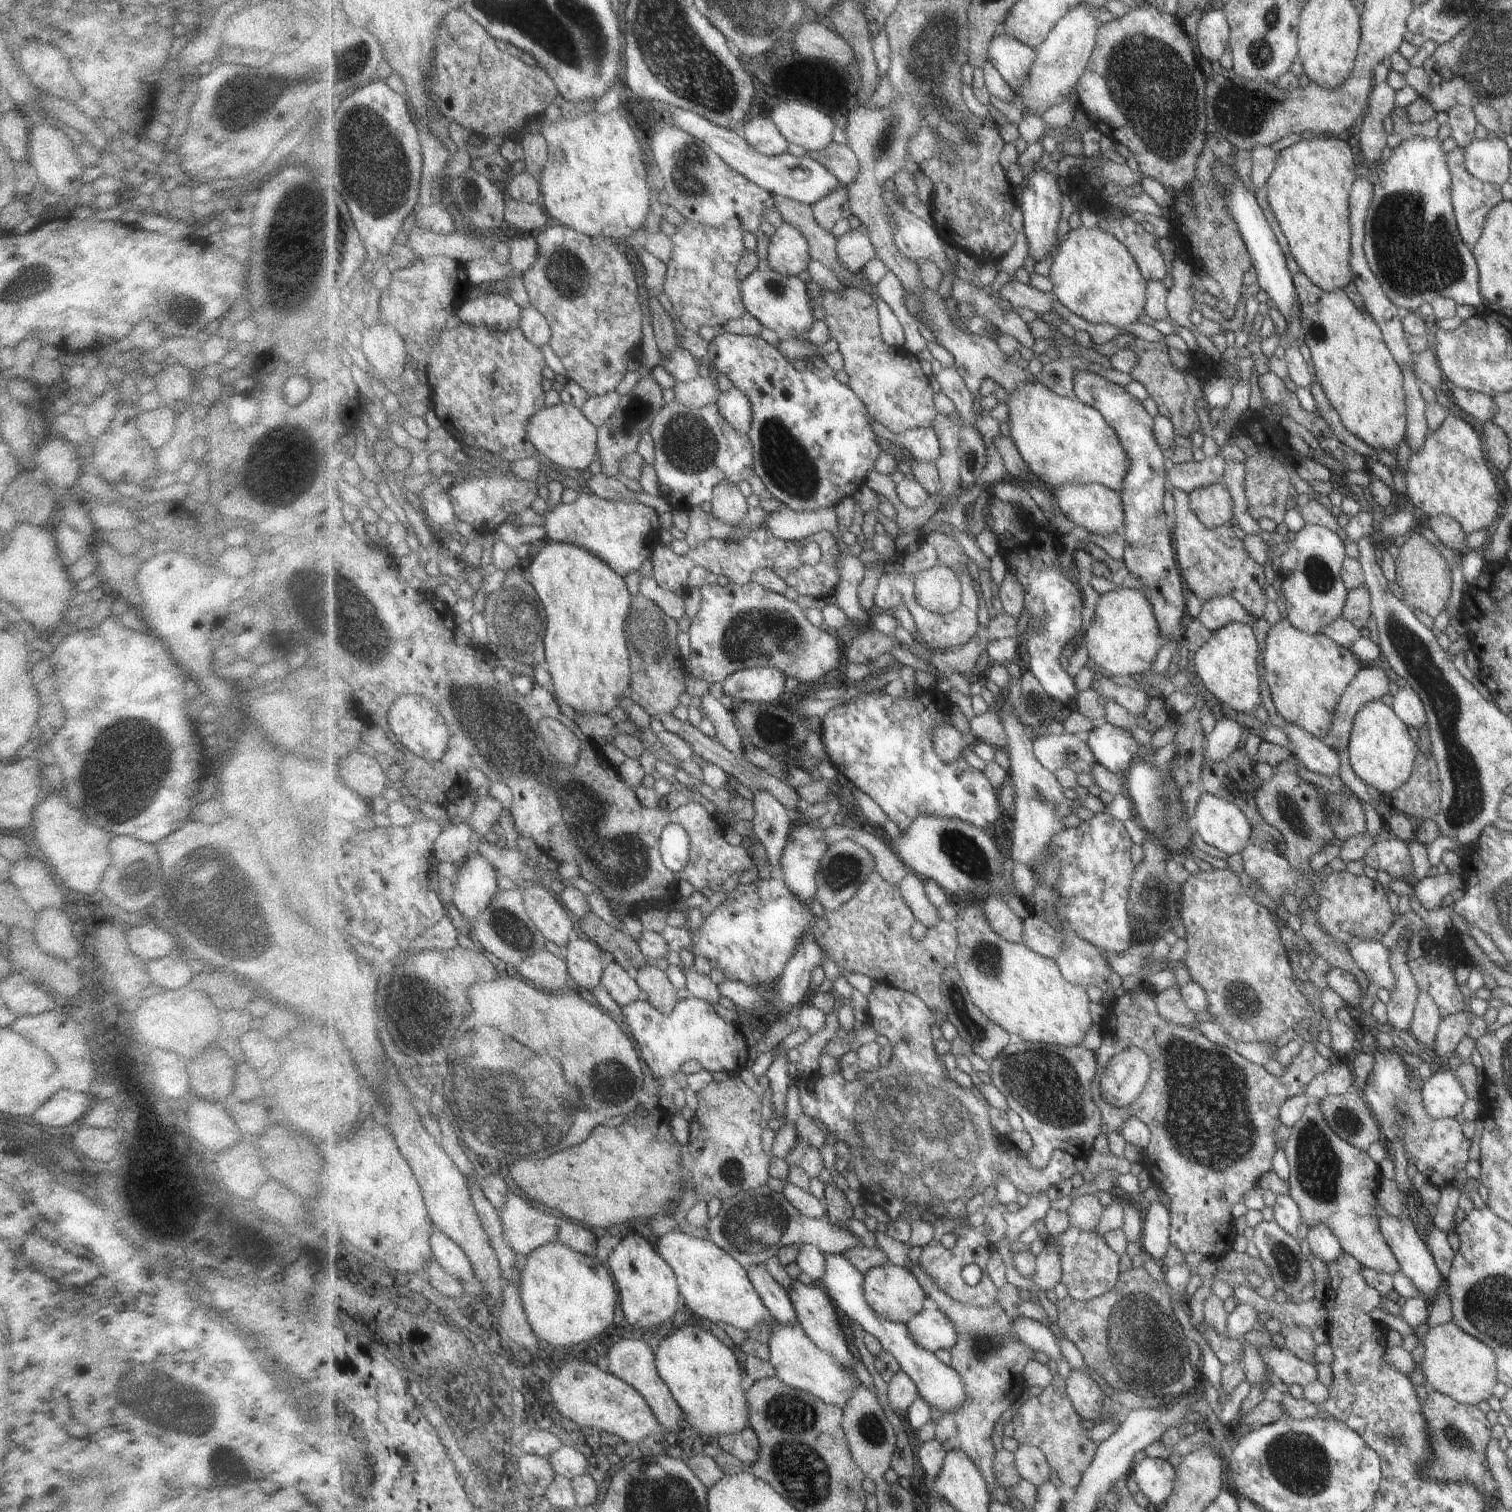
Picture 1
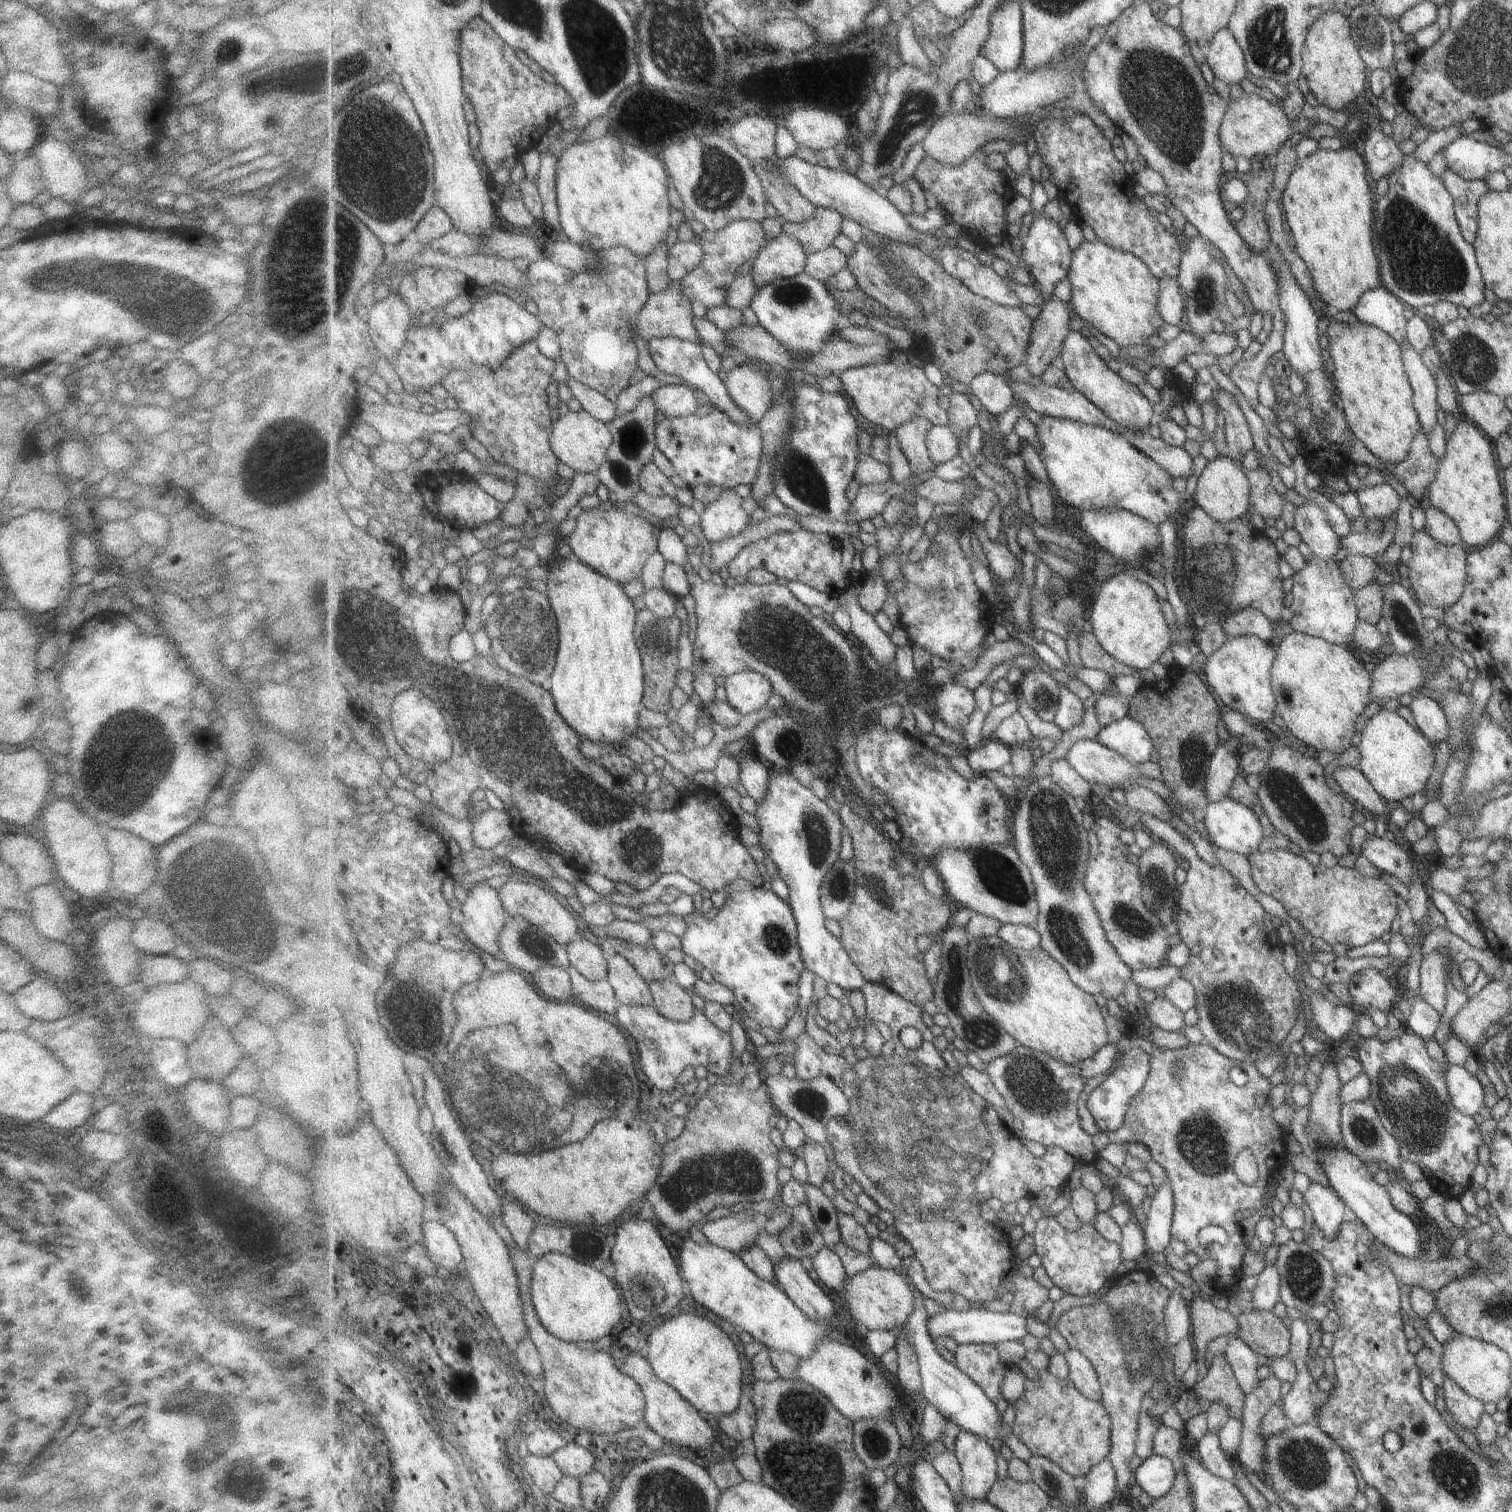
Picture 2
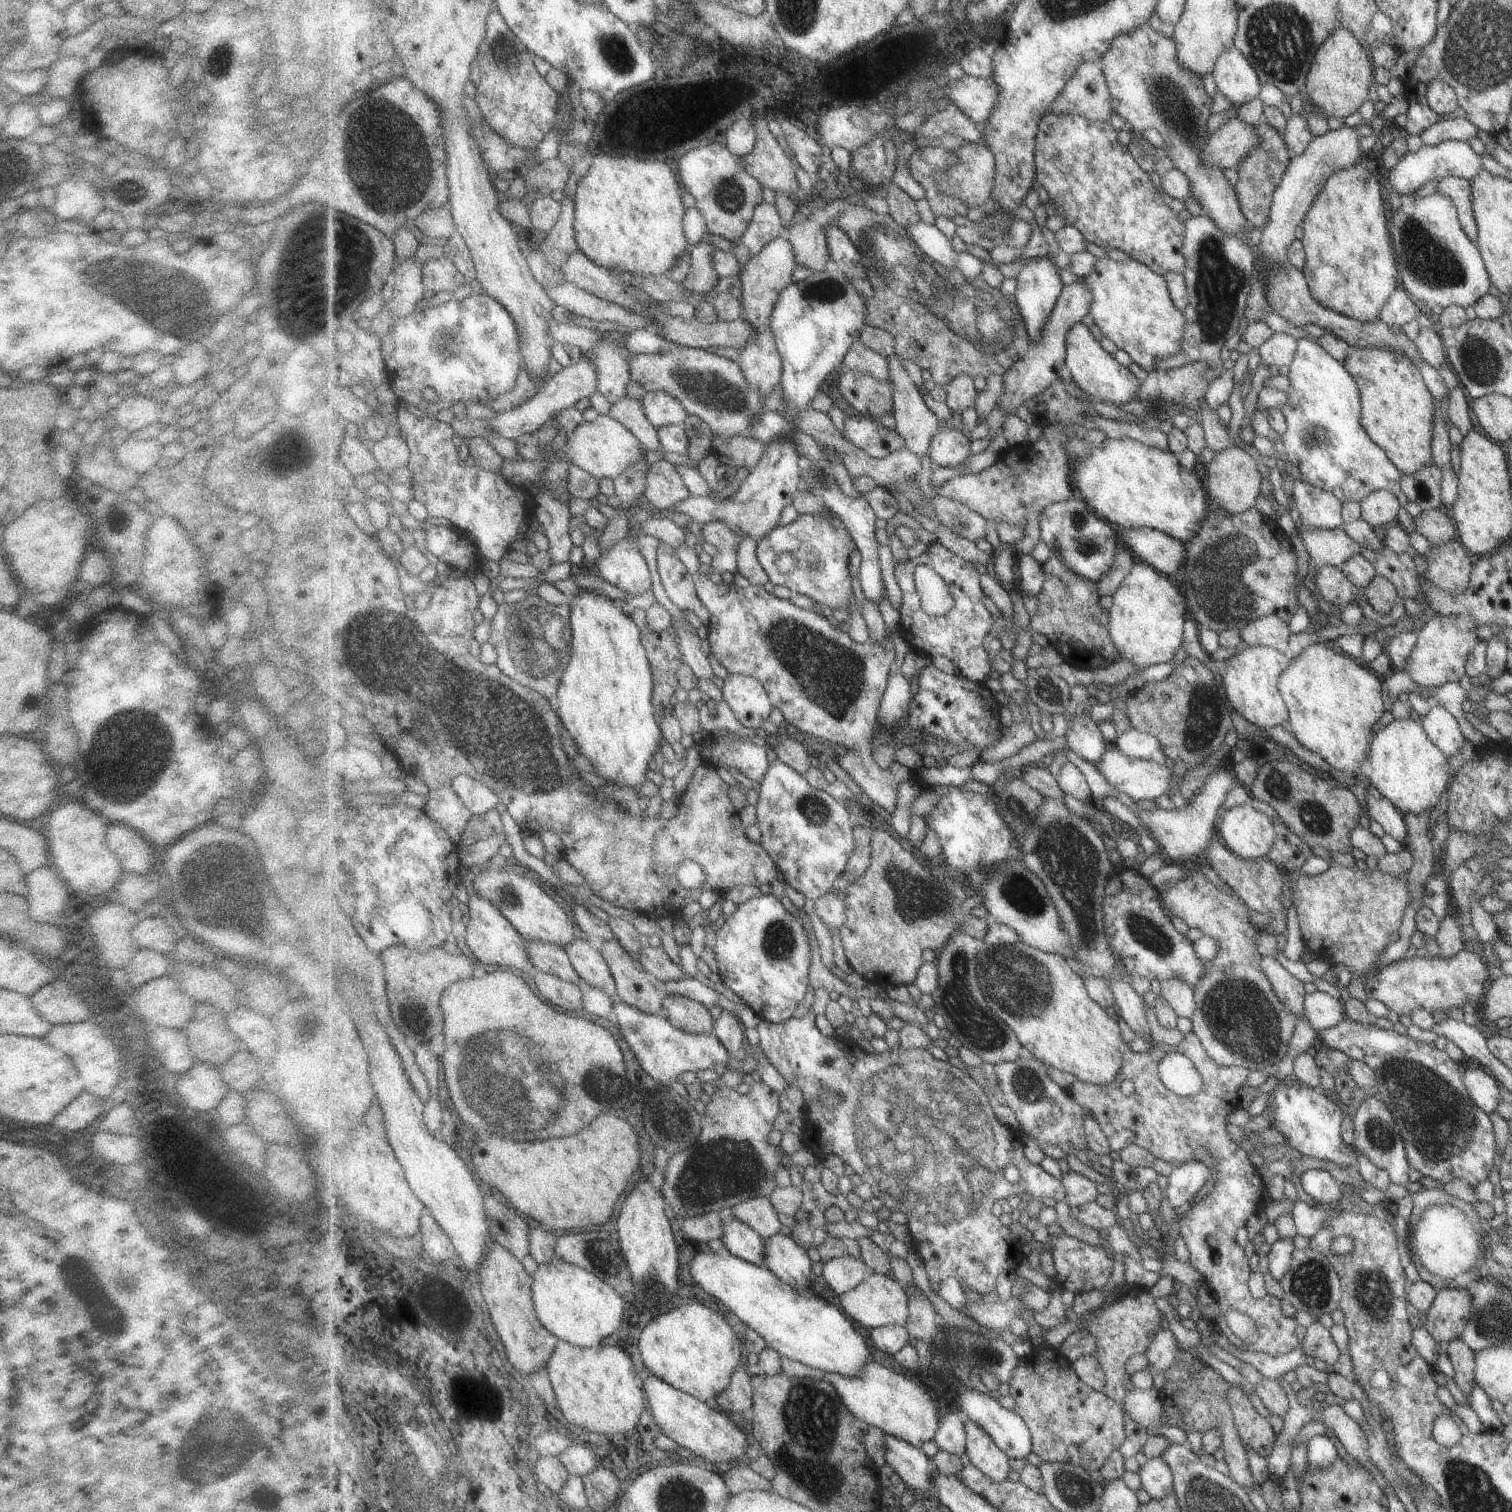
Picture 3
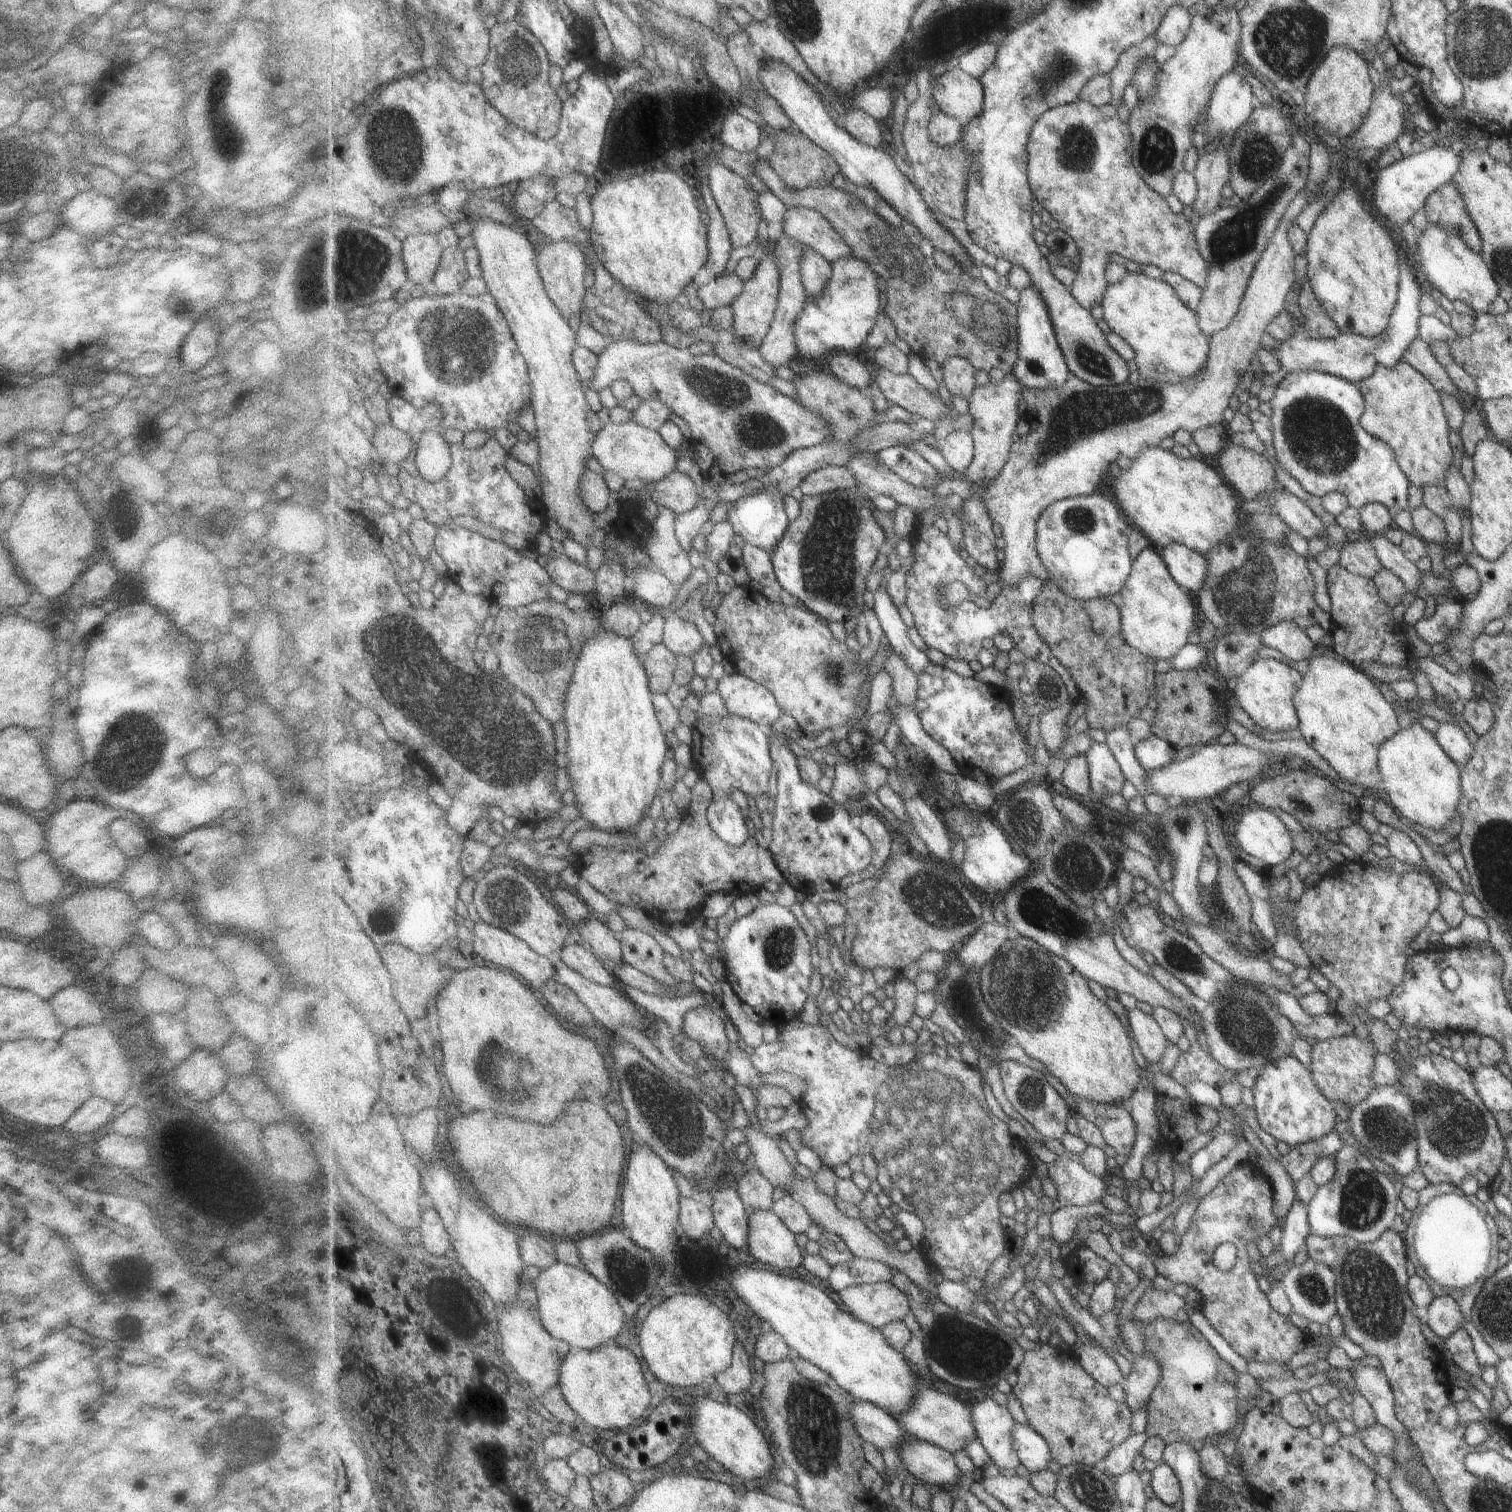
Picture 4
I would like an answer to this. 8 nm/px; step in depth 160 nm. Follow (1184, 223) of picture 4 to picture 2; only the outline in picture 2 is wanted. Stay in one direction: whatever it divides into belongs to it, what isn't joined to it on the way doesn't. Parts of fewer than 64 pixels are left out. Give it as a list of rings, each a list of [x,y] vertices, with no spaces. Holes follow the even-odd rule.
[[[1083,113],[1074,115],[1072,117],[1067,117],[1065,120],[1062,118],[1052,117],[1044,118],[1039,122],[1034,130],[1034,140],[1036,142],[1037,150],[1042,157],[1042,162],[1044,163],[1044,168],[1042,169],[1044,176],[1046,176],[1050,183],[1052,182],[1057,189],[1056,197],[1063,198],[1064,203],[1066,203],[1070,207],[1070,215],[1073,221],[1079,226],[1084,224],[1089,226],[1099,240],[1107,243],[1108,245],[1115,246],[1115,248],[1123,249],[1124,251],[1129,251],[1130,253],[1136,254],[1140,259],[1143,259],[1143,262],[1147,263],[1147,266],[1151,269],[1151,272],[1156,276],[1162,279],[1163,277],[1170,276],[1173,278],[1177,278],[1180,266],[1182,262],[1182,250],[1179,247],[1180,240],[1178,239],[1178,235],[1176,233],[1167,232],[1167,228],[1157,220],[1157,216],[1155,216],[1155,210],[1150,209],[1145,202],[1136,196],[1133,192],[1133,180],[1131,176],[1131,172],[1127,164],[1119,162],[1117,158],[1115,158],[1115,152],[1113,152],[1113,143],[1105,138],[1105,134],[1103,134],[1103,129],[1100,126],[1096,126],[1096,122],[1093,122],[1093,119],[1089,115],[1084,115]],[[1053,298],[1042,306],[1039,316],[1034,320],[1030,345],[1025,350],[1025,364],[1039,380],[1041,374],[1062,356],[1062,346],[1070,332],[1073,312],[1076,314],[1070,300],[1061,301]]]

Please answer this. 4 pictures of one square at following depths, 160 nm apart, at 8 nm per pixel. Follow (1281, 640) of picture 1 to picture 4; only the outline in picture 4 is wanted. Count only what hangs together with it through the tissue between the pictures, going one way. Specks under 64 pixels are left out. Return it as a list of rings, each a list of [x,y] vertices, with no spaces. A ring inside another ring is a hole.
[[[1313,656],[1308,659],[1308,667],[1301,673],[1301,684],[1295,688],[1291,696],[1291,704],[1297,716],[1297,730],[1309,747],[1331,767],[1339,779],[1355,784],[1372,792],[1379,789],[1379,772],[1377,772],[1377,748],[1383,740],[1393,736],[1399,729],[1397,715],[1392,706],[1383,698],[1378,690],[1378,683],[1364,674],[1358,667],[1331,656]]]

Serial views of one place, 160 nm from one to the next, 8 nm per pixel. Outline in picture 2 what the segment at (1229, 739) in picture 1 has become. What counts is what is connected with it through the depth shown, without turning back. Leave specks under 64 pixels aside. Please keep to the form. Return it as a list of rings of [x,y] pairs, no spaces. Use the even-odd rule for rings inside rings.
[[[1223,742],[1215,749],[1205,781],[1205,792],[1208,805],[1228,797],[1233,779],[1238,773],[1238,755],[1227,752],[1222,746]]]

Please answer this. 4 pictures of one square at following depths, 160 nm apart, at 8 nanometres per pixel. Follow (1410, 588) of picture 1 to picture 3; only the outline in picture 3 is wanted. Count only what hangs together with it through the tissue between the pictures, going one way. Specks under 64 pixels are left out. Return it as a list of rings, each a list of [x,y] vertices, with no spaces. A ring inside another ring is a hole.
[[[1457,539],[1443,546],[1432,546],[1427,557],[1427,570],[1423,576],[1439,590],[1450,595],[1461,594],[1468,585],[1473,557]]]

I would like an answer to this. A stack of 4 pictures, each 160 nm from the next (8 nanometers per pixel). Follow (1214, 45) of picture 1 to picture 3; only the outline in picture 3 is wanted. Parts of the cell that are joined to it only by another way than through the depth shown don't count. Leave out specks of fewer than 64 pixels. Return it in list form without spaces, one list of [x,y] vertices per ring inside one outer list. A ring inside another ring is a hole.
[[[1234,46],[1218,58],[1213,76],[1217,90],[1229,102],[1230,109],[1255,98],[1261,85],[1256,72]]]

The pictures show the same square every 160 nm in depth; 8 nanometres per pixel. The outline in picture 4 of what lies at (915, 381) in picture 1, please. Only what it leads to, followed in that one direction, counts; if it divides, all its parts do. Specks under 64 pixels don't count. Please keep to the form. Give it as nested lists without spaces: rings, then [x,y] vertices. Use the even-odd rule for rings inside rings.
[[[837,354],[830,361],[830,373],[841,382],[845,382],[847,386],[859,388],[859,390],[869,390],[873,376],[869,372],[869,368],[853,354]]]

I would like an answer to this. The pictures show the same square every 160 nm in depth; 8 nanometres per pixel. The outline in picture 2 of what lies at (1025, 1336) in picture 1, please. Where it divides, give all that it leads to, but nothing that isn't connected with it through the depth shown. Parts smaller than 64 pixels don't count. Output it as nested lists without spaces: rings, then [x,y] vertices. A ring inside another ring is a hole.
[[[941,1309],[941,1311],[927,1321],[927,1326],[931,1338],[953,1338],[958,1345],[980,1344],[981,1346],[993,1346],[999,1342],[1015,1340],[1020,1342],[1025,1334],[1029,1333],[1026,1327],[1024,1316],[1014,1315],[1013,1313],[992,1312],[987,1309]]]

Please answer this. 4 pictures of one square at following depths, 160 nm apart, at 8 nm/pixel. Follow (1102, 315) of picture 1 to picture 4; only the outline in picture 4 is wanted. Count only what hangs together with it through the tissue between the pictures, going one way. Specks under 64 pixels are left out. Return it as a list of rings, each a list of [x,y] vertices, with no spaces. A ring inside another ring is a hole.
[[[1127,272],[1123,280],[1106,283],[1107,292],[1101,302],[1103,320],[1136,353],[1141,378],[1175,384],[1197,376],[1207,366],[1211,338],[1199,328],[1196,312],[1179,299],[1171,284],[1141,272]]]

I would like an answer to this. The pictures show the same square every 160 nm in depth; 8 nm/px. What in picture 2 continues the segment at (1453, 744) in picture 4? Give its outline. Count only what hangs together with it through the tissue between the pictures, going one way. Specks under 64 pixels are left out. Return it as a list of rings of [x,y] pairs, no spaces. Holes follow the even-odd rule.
[[[1417,694],[1413,696],[1408,707],[1419,732],[1430,743],[1446,740],[1448,724],[1439,703],[1435,699]]]

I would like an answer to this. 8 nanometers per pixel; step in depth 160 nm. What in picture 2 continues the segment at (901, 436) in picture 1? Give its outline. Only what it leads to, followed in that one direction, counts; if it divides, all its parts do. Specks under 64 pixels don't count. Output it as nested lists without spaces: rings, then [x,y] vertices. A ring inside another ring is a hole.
[[[949,424],[933,425],[926,441],[929,454],[936,466],[945,464],[947,460],[959,454],[959,435]]]

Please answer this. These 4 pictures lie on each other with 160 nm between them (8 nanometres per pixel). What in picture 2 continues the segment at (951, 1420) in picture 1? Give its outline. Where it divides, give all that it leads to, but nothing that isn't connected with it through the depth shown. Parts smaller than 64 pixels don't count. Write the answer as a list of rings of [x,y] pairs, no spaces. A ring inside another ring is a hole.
[[[980,1344],[958,1345],[955,1353],[956,1365],[967,1374],[992,1401],[1002,1396],[1004,1372],[1009,1364],[1001,1360],[1001,1354],[994,1346]]]

